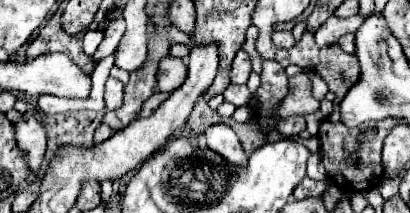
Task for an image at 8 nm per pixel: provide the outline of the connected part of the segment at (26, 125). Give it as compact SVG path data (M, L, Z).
M24 114L24 118L16 122L16 140L28 152L30 168L38 172L48 148L48 136L44 128L30 114Z

